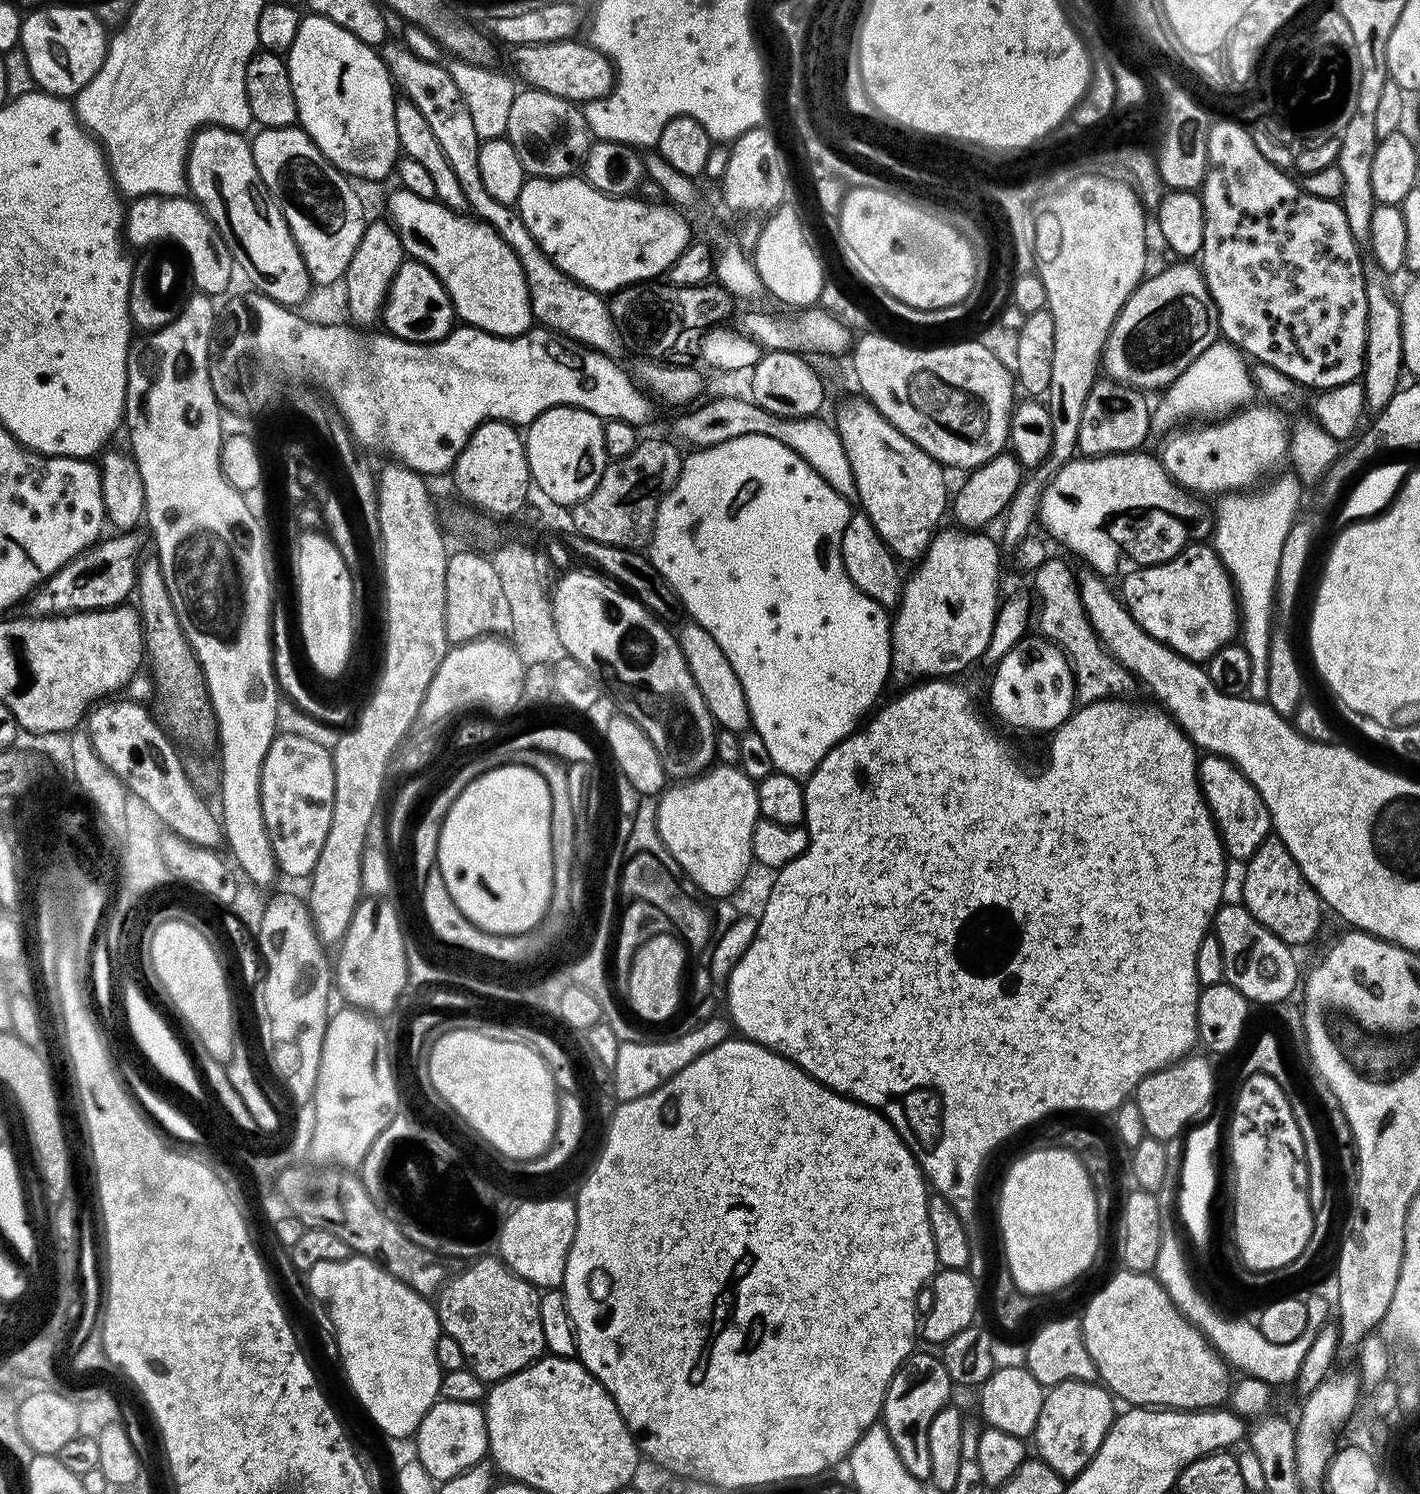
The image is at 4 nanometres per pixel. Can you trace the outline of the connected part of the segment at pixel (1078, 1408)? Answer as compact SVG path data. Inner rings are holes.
M1067 1380L1061 1384L1055 1384L1053 1388L1047 1389L1042 1402L1042 1414L1038 1414L1034 1441L1034 1452L1039 1460L1046 1462L1050 1470L1054 1470L1060 1476L1071 1478L1077 1476L1098 1454L1098 1446L1106 1438L1106 1434L1112 1429L1113 1423L1118 1415L1118 1408L1115 1408L1114 1397L1103 1383L1090 1380Z

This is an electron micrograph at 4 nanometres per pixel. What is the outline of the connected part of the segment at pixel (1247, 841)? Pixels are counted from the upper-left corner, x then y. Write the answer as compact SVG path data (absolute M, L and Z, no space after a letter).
M1201 755L1198 760L1198 771L1200 773L1200 793L1203 794L1204 801L1208 803L1208 808L1212 812L1212 818L1216 821L1216 828L1220 832L1220 841L1224 844L1225 853L1231 859L1233 856L1234 859L1240 860L1239 862L1247 862L1254 854L1254 850L1258 850L1258 846L1262 846L1262 842L1267 840L1273 831L1272 819L1266 810L1266 802L1262 802L1256 787L1226 756Z

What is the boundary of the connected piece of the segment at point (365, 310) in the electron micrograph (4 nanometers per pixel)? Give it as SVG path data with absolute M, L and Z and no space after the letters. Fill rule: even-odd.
M387 219L376 220L367 225L358 242L358 250L354 250L354 258L350 258L350 266L344 271L342 279L346 282L349 294L349 314L357 325L377 323L378 313L383 309L388 298L388 287L392 284L394 274L398 274L400 265L404 263L406 253L400 235Z

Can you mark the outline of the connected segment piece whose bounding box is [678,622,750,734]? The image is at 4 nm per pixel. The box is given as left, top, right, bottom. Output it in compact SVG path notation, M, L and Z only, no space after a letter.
M687 622L678 628L680 649L688 663L688 669L694 674L694 682L698 682L698 690L702 690L702 698L706 698L706 706L712 719L721 729L740 734L749 727L750 717L746 694L742 690L742 682L738 682L738 674L734 674L734 666L726 662L726 654L722 654L722 646L706 629L698 623Z

